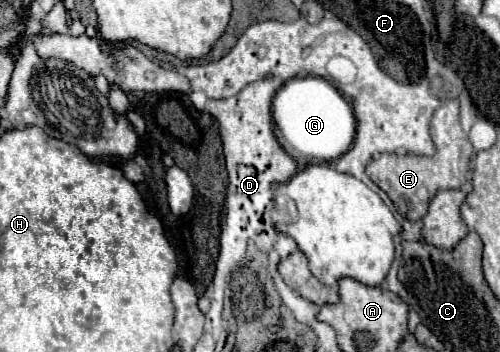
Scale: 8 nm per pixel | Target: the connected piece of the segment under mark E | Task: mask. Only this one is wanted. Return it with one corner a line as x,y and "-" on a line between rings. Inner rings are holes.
449,99
445,101
431,117
431,137
435,143
435,155
433,157
419,157
419,155
403,155
397,157
393,153
385,153
375,157
367,165
367,177
381,187
389,199
395,203
399,215
403,215
409,221
423,219
427,213
429,201
435,197
439,189
459,189
465,183
469,165
471,165
471,153
473,147
469,143
467,133
461,129
459,123
459,101

